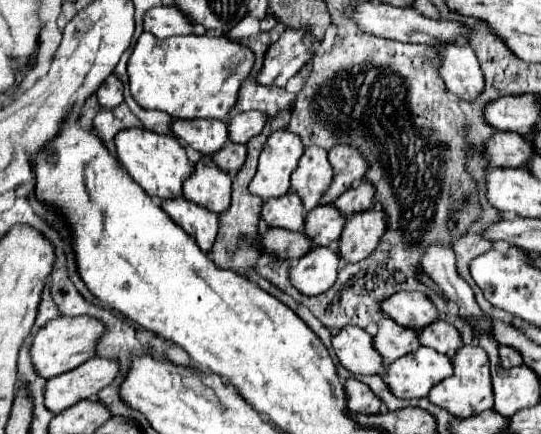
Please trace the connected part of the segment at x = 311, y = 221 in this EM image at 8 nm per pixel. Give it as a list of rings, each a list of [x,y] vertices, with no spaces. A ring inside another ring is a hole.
[[[317,206],[305,216],[305,236],[315,246],[329,246],[331,240],[337,240],[343,230],[345,218],[333,206]]]

